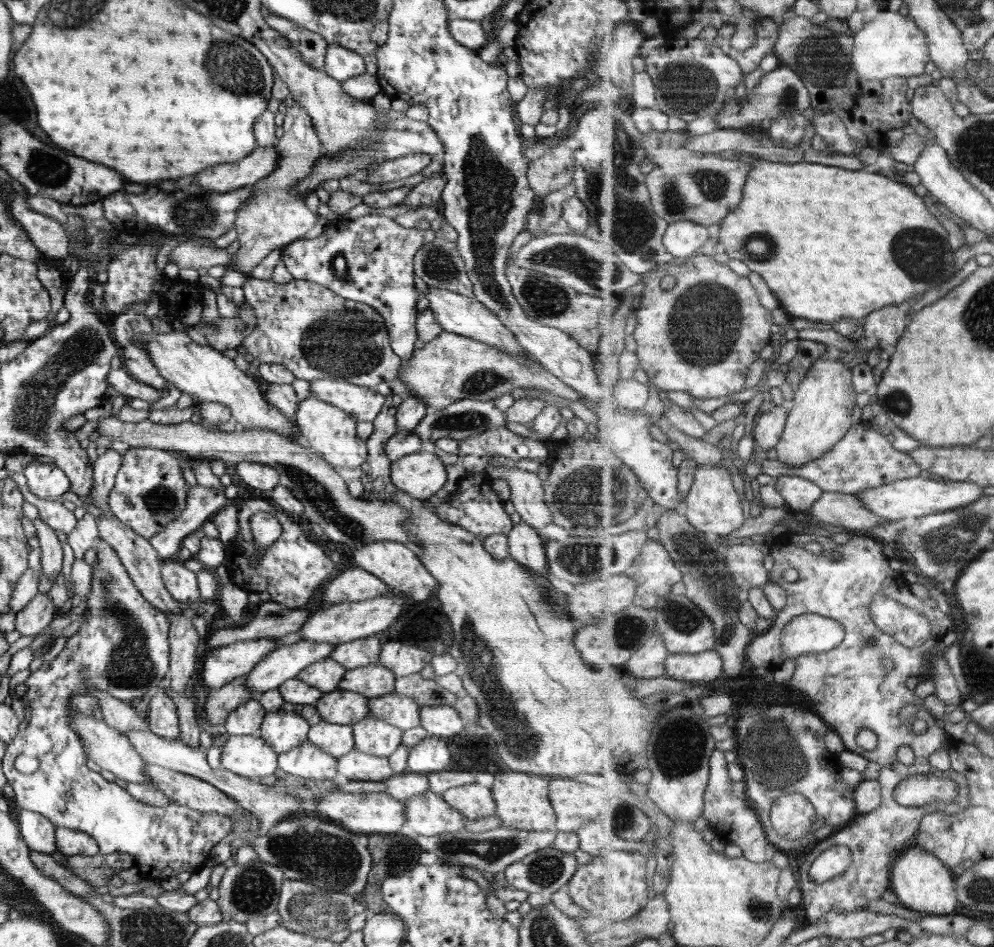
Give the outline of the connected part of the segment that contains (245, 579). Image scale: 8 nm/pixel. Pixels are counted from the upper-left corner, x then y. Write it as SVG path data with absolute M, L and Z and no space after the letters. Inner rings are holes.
M268 497L265 499L249 499L239 507L237 515L238 537L226 545L224 565L228 569L230 582L242 587L246 592L257 595L269 592L271 600L286 608L305 606L312 592L323 582L330 581L336 575L335 566L322 547L308 540L302 528L292 514L288 514L280 506L275 505ZM258 512L270 513L282 525L282 535L272 546L268 546L256 566L250 566L250 561L256 553L253 535L249 528L250 518Z

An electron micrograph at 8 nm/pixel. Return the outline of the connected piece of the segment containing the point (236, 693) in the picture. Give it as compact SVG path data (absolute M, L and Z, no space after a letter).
M238 677L208 694L206 714L208 722L213 727L224 724L226 717L233 710L253 698L253 692L245 685L244 679L246 677Z

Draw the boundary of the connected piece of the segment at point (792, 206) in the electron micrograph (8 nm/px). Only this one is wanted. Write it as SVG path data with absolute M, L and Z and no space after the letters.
M759 159L754 164L751 172L744 202L737 211L729 214L719 225L721 228L717 238L720 240L720 248L724 249L731 258L748 262L748 266L764 274L768 285L780 301L780 305L786 308L790 315L806 318L818 323L829 323L831 325L844 320L854 318L863 322L864 318L891 305L899 305L918 299L930 292L932 288L938 288L943 282L950 282L958 274L956 264L956 251L950 242L950 232L942 224L942 220L932 214L928 202L924 196L920 196L908 183L902 183L884 173L866 172L866 170L848 170L840 166L826 166L818 162L770 162L770 160Z

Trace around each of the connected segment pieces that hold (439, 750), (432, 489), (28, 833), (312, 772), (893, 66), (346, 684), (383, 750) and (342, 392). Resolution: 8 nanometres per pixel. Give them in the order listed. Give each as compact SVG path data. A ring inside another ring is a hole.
M428 735L410 748L405 773L416 772L416 774L424 774L424 772L440 772L440 770L448 768L448 762L450 762L450 751L448 746L452 746L452 744L446 744L446 742L442 742L442 740L444 739L441 737Z
M418 451L391 461L392 485L410 498L428 500L444 487L446 465L436 453Z
M13 806L13 814L27 847L30 850L52 855L64 867L67 856L57 850L55 826L41 814L26 809Z
M308 740L288 752L280 753L278 766L290 775L306 779L309 784L339 780L337 758Z
M896 12L867 21L856 37L855 62L860 75L870 81L882 81L893 77L913 77L928 72L928 62L933 61L928 32L920 27L914 17Z
M380 664L347 669L339 688L363 694L367 699L395 692L395 674Z
M366 717L353 725L354 748L377 757L389 757L402 742L401 728L386 721Z
M316 379L310 381L310 388L313 392L312 397L344 409L357 422L373 422L385 401L385 396L375 389L344 381Z

